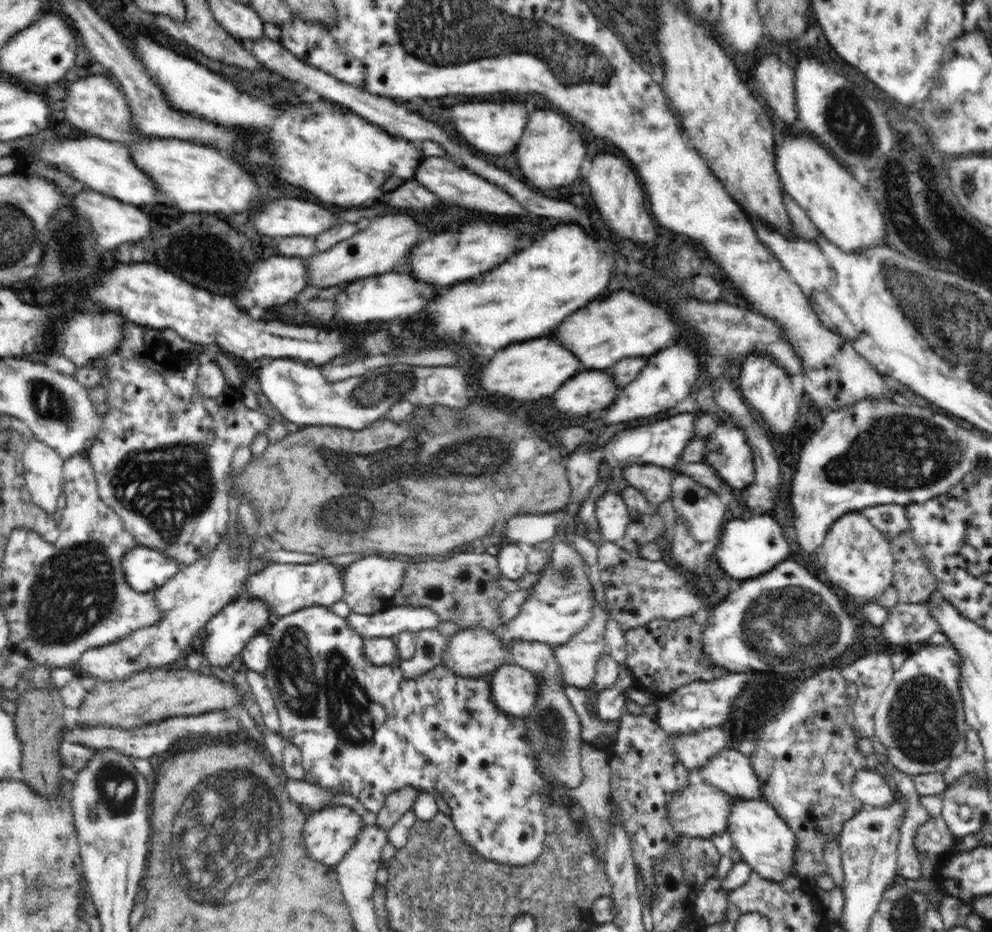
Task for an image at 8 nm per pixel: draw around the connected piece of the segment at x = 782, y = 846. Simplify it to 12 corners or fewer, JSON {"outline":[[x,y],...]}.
{"outline":[[736,797],[727,831],[761,877],[795,876],[795,836],[766,800]]}

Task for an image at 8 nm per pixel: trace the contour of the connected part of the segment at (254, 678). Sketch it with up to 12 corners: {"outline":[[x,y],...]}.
{"outline":[[245,667],[265,727],[280,733],[279,714],[266,681]]}

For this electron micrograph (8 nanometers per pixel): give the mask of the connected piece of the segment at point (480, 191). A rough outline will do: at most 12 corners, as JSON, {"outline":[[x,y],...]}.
{"outline":[[426,158],[416,180],[448,206],[493,219],[528,218],[510,194]]}

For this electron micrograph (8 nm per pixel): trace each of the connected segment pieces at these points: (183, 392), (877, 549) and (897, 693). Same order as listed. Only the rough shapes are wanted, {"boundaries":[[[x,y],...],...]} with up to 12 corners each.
{"boundaries":[[[146,327],[93,360],[87,455],[137,544],[181,567],[228,533],[234,451],[289,433]],[[860,512],[824,536],[826,580],[854,602],[891,586],[891,538]],[[909,650],[874,715],[881,756],[943,772],[966,749],[959,654]]]}

